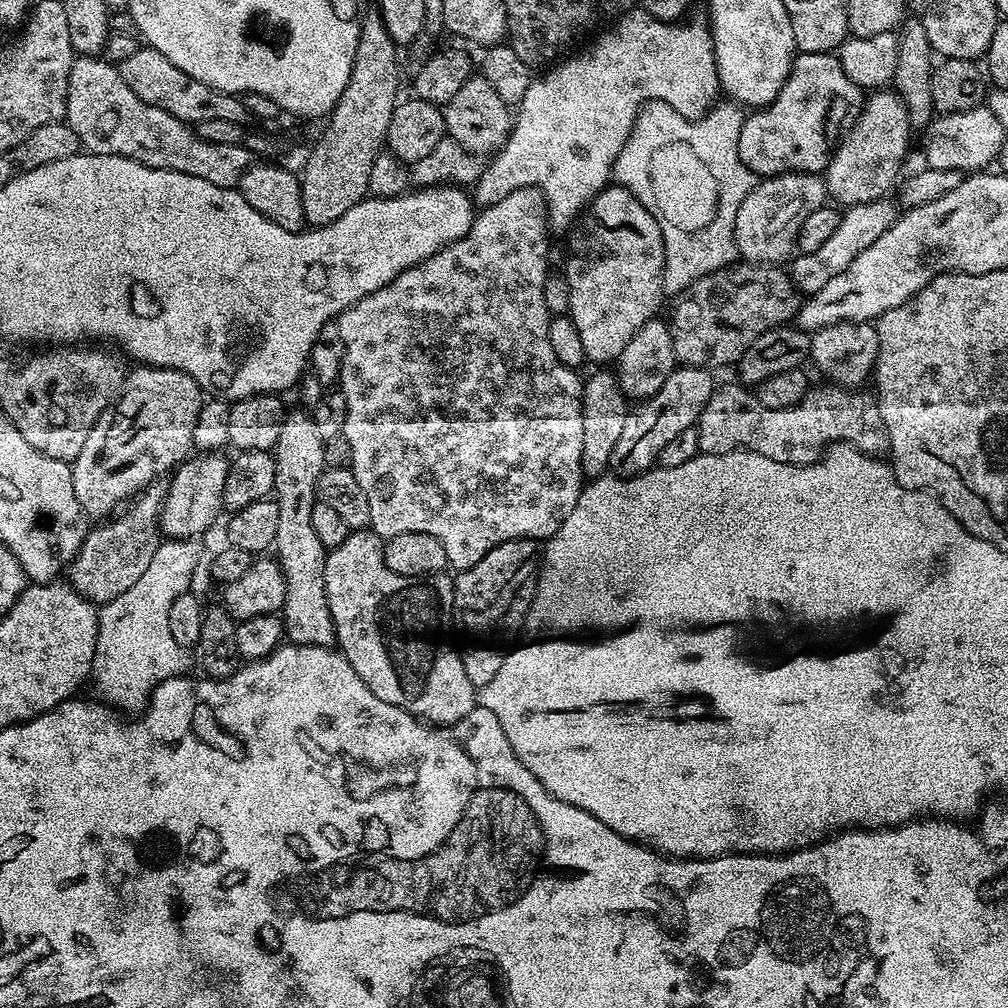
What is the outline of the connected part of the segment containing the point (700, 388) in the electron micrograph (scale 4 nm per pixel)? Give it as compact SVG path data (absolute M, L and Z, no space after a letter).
M678 366L662 382L662 390L658 394L641 400L629 411L628 417L610 454L609 469L617 476L637 476L639 472L647 472L656 464L658 454L682 430L693 427L700 419L706 402L710 402L710 394L714 390L713 373L707 368L689 368Z

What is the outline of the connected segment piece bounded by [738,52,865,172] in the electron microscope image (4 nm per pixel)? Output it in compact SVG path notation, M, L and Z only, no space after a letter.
M799 53L776 97L767 106L745 115L742 134L738 134L738 154L751 172L756 169L756 160L818 160L824 148L835 149L845 135L834 120L838 116L842 120L848 106L848 125L853 128L864 102L862 89L844 73L835 55Z

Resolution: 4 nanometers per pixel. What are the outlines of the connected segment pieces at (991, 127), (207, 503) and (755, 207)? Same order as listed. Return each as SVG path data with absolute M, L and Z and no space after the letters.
M986 106L962 110L961 112L946 112L937 115L927 125L928 137L924 140L924 156L927 167L934 170L956 170L963 174L975 174L996 164L996 156L1002 150L1002 142L1006 133L1002 130L1002 122L994 118L994 114Z
M220 452L196 454L185 459L171 473L168 493L160 511L160 531L169 540L190 540L203 537L203 532L224 512L222 490L226 486L229 457Z
M787 172L753 183L750 194L746 194L746 198L742 198L742 206L738 206L737 253L747 263L761 266L776 266L784 262L780 260L787 261L796 248L798 230L802 230L802 222L806 222L806 218L810 218L814 210L825 207L825 204L824 178L815 172Z

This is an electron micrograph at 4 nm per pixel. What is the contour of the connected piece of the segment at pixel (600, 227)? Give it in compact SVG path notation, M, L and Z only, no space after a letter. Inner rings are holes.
M606 186L576 217L567 236L568 261L562 268L562 274L567 278L570 290L568 315L582 338L588 360L596 363L596 366L608 366L608 363L611 365L619 361L630 338L634 338L634 334L638 334L646 322L657 319L659 312L656 311L666 299L662 230L654 214L650 214L650 210L646 210L646 206L642 206L628 188Z

